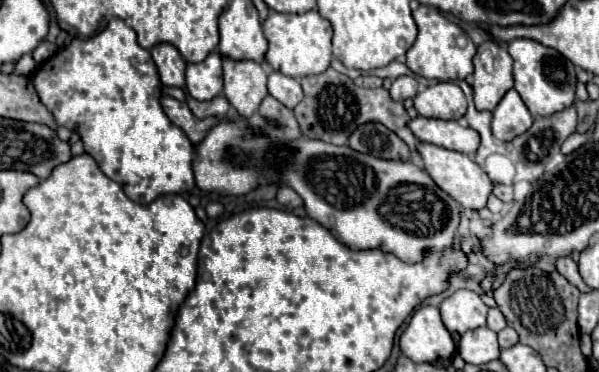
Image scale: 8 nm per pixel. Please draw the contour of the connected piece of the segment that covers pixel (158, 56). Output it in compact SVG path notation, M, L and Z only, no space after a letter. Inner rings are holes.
M160 43L156 45L152 51L152 59L158 67L158 75L160 81L166 87L184 87L184 71L186 71L186 63L180 57L178 49L174 45L168 43Z

